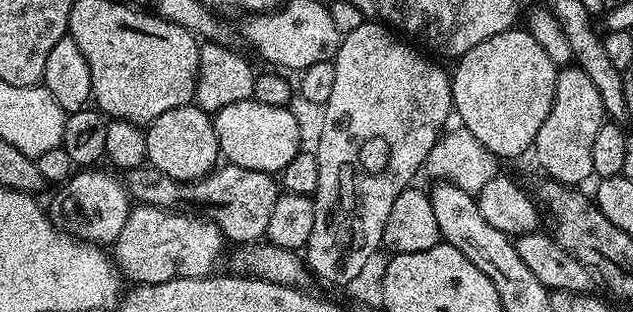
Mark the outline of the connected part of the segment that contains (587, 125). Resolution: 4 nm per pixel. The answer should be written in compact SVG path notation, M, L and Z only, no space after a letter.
M575 64L563 67L557 73L556 87L554 88L554 104L550 104L550 116L542 120L542 128L538 128L538 136L534 143L536 150L536 162L545 170L547 177L553 182L560 182L563 186L579 187L580 182L593 177L593 145L598 128L606 121L606 115L602 108L602 96L598 96L598 88L586 76L586 72Z

